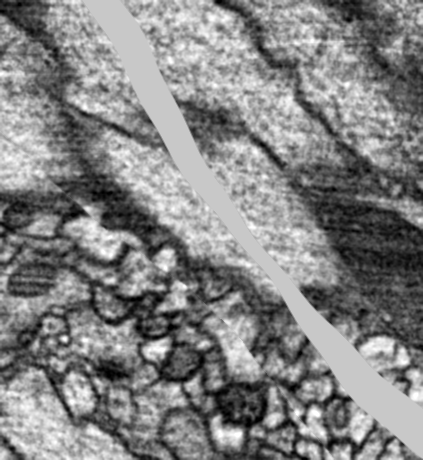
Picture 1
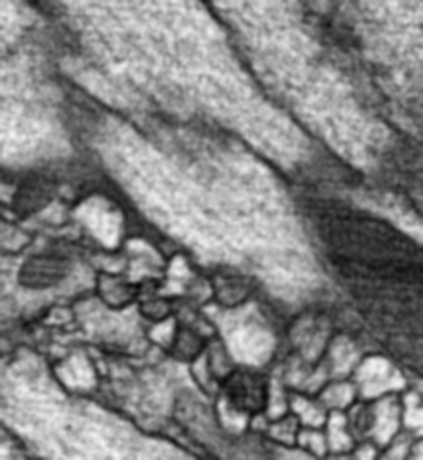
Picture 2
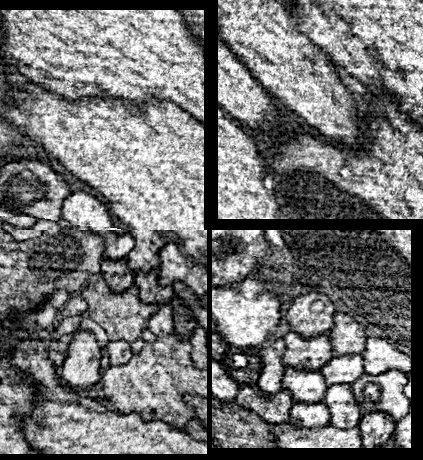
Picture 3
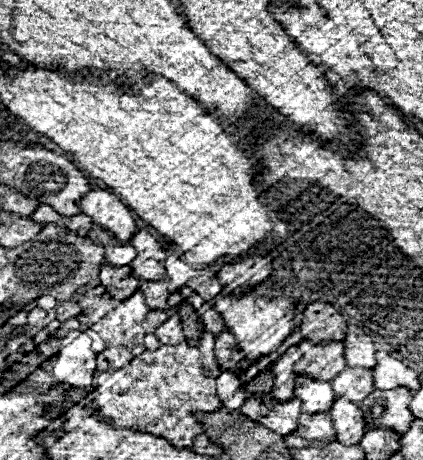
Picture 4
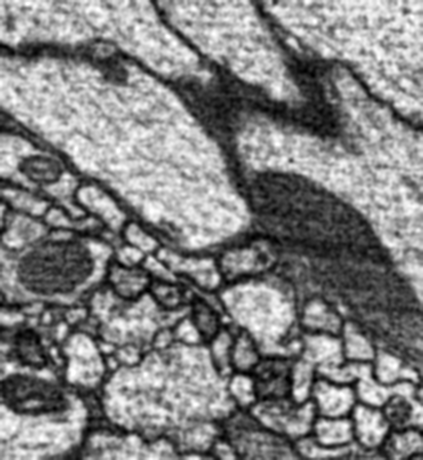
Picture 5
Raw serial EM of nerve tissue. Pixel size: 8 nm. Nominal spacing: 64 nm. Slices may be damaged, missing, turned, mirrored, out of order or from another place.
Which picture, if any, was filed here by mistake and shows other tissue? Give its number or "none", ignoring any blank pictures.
none

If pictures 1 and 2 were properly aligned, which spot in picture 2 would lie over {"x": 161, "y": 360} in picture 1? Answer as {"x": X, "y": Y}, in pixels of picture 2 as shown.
{"x": 166, "y": 340}

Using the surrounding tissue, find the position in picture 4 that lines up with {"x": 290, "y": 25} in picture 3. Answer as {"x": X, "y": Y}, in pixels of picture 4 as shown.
{"x": 294, "y": 40}

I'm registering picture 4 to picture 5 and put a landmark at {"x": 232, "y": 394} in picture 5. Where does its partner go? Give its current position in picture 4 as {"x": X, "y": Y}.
{"x": 223, "y": 391}

